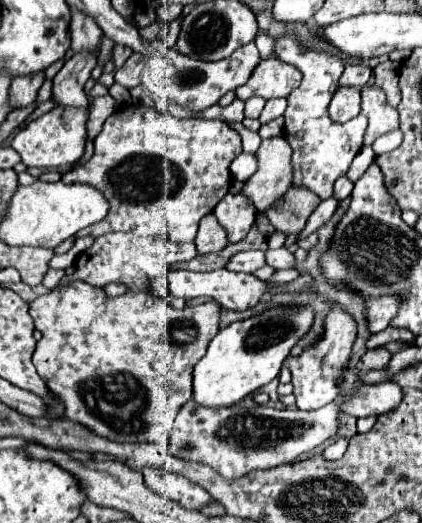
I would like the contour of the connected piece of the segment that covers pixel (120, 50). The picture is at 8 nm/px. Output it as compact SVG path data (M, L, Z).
M116 45L116 49L114 49L114 57L112 57L112 61L114 61L114 69L120 69L120 67L124 65L124 61L126 61L130 55L132 55L132 49L128 49L128 47L124 47L124 45Z

